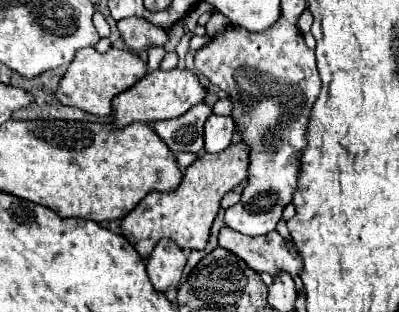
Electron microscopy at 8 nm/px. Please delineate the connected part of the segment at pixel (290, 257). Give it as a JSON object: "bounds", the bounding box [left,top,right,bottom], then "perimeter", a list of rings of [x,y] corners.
{"bounds":[218,227,304,277],"perimeter":[[[222,227],[218,243],[220,247],[246,261],[246,265],[258,273],[270,273],[274,277],[280,271],[286,271],[296,277],[304,269],[304,261],[296,245],[280,237],[278,231],[250,237],[234,229]]]}

